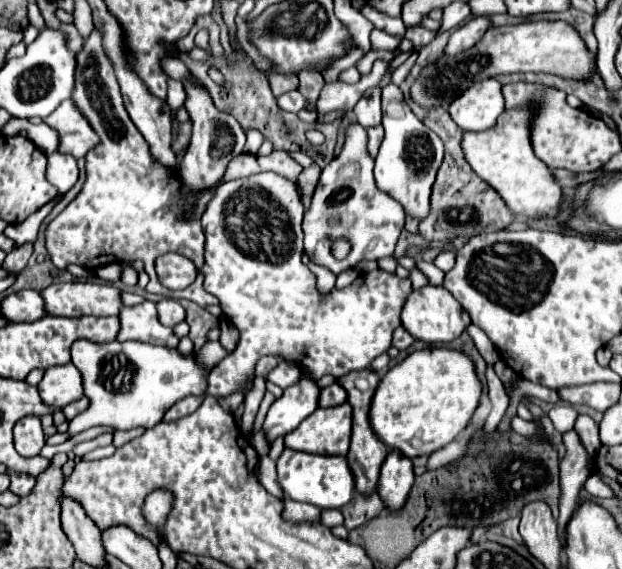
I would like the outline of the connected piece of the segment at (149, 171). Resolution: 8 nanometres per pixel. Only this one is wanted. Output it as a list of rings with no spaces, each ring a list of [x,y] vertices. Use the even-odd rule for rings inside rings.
[[[98,29],[84,39],[76,61],[78,65],[72,101],[78,105],[78,111],[84,113],[86,121],[90,121],[90,127],[98,133],[100,143],[86,153],[84,189],[46,227],[46,249],[50,253],[50,261],[60,271],[66,271],[66,267],[72,263],[94,269],[106,265],[106,261],[120,263],[126,259],[140,259],[150,275],[150,283],[146,287],[148,293],[158,293],[170,299],[190,299],[202,307],[218,305],[218,299],[204,291],[204,277],[200,271],[204,265],[204,233],[200,227],[200,217],[212,199],[214,189],[200,193],[196,209],[192,209],[192,215],[186,215],[184,219],[178,173],[168,171],[150,157],[144,137],[124,109],[120,85],[114,77],[114,65],[110,65],[110,59],[102,49],[102,33],[98,33]],[[164,253],[184,255],[196,265],[198,277],[188,289],[170,291],[158,281],[154,261]]]

